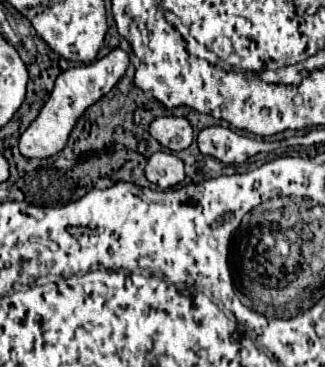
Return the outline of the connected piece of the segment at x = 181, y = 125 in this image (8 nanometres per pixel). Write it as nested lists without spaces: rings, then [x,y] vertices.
[[[158,117],[150,123],[150,135],[170,151],[186,149],[192,139],[194,131],[184,117]]]

